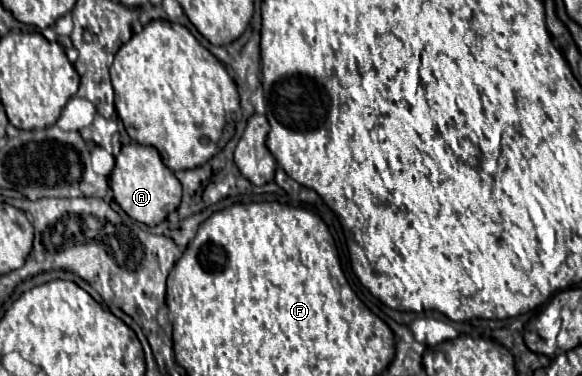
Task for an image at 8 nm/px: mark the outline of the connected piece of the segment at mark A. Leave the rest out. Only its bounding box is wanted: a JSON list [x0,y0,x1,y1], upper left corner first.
[108,142,182,226]

